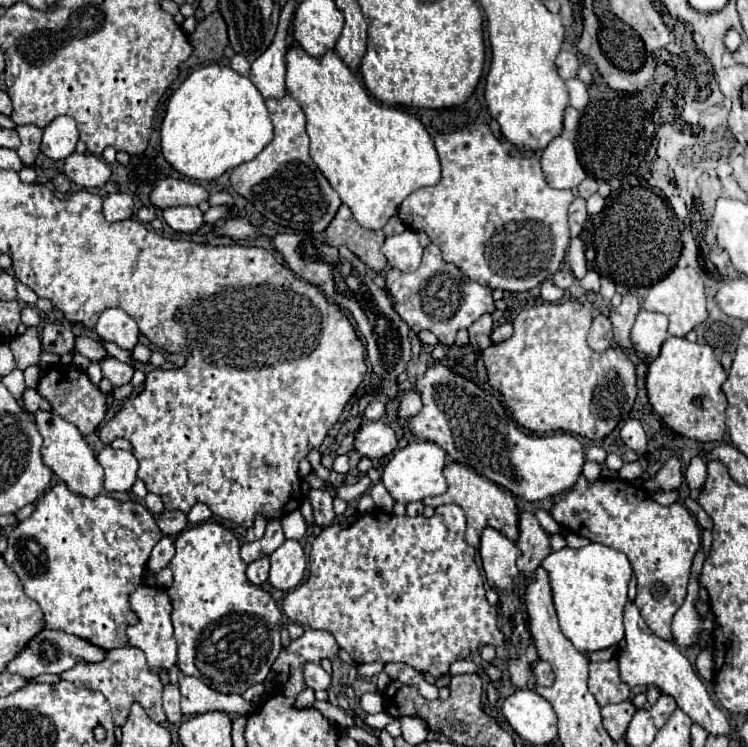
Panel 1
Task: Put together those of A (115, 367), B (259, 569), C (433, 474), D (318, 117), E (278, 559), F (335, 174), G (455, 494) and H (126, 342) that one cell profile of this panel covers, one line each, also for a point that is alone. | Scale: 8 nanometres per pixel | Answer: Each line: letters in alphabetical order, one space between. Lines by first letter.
A
B
C
D F
E
G
H

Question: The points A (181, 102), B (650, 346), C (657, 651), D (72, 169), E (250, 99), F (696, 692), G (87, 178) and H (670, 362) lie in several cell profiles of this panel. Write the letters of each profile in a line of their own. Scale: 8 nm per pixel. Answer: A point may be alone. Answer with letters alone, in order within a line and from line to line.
A E
B
C F
D G
H

